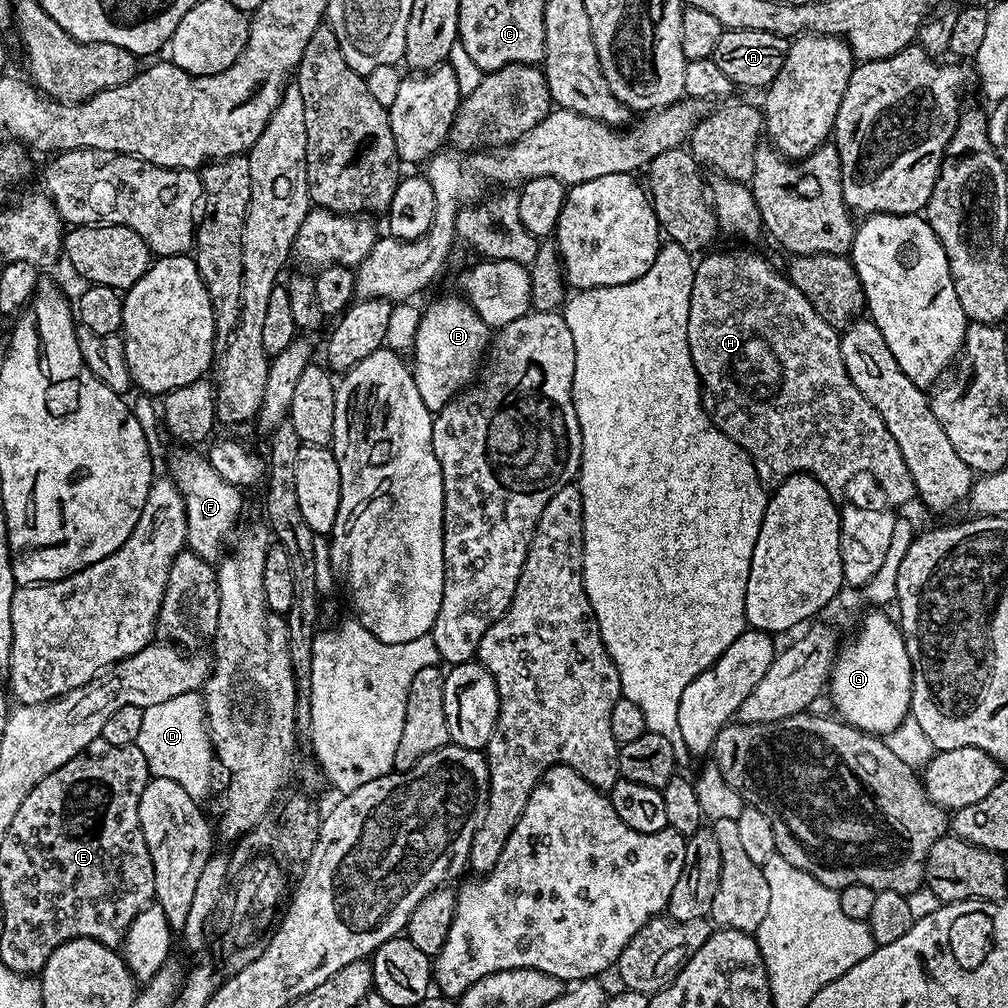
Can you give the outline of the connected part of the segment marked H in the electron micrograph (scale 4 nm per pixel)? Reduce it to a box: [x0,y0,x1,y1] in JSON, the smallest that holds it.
[686,251,917,506]

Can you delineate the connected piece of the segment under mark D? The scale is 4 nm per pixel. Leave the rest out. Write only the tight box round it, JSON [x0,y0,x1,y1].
[135,692,216,801]

